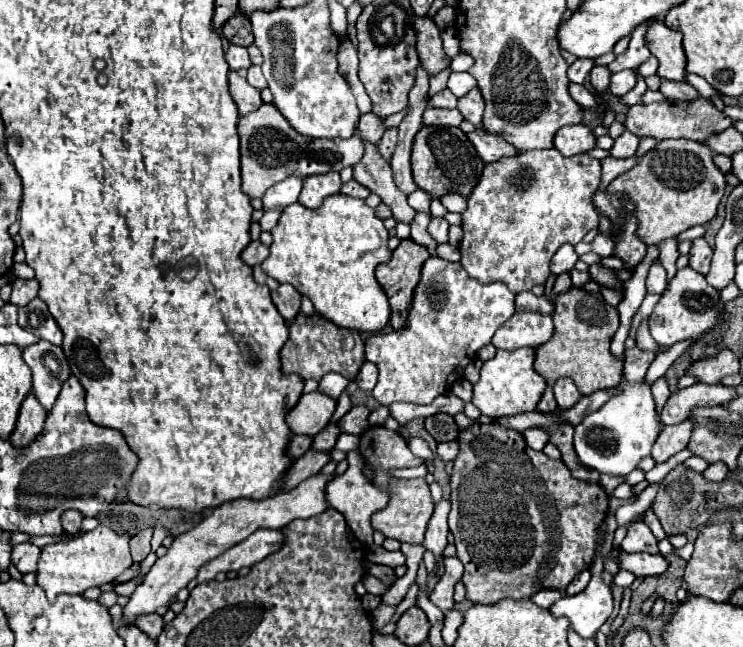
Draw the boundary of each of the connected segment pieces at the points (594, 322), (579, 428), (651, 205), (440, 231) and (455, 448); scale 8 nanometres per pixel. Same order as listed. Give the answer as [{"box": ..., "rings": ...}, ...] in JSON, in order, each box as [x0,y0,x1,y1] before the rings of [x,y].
[{"box":[535,288,623,394],"rings":[[[571,288],[567,292],[555,294],[553,298],[553,324],[555,332],[551,340],[535,350],[535,370],[553,384],[561,376],[569,376],[575,380],[581,394],[591,394],[595,390],[613,388],[621,382],[623,366],[609,352],[609,344],[613,334],[619,328],[619,312],[617,308],[605,304],[603,296],[591,294],[583,288]]]},{"box":[575,384,659,474],"rings":[[[623,384],[619,396],[613,396],[611,402],[603,404],[575,426],[575,452],[581,464],[601,474],[629,474],[637,468],[641,458],[651,454],[657,436],[659,424],[649,384]]]},{"box":[607,138,725,246],"rings":[[[677,138],[657,142],[655,148],[637,158],[631,170],[617,176],[607,192],[625,194],[627,200],[635,204],[633,216],[639,224],[637,234],[647,246],[655,246],[691,226],[711,222],[723,198],[725,184],[725,176],[713,164],[713,152],[707,144]]]},{"box":[427,218,449,242],"rings":[[[433,218],[429,222],[427,230],[435,242],[447,242],[447,228],[449,228],[449,224],[445,218]]]},{"box":[437,440,459,462],"rings":[[[457,440],[437,444],[437,456],[439,456],[443,462],[453,462],[455,456],[457,456],[457,452],[459,452],[459,444],[457,444]]]}]

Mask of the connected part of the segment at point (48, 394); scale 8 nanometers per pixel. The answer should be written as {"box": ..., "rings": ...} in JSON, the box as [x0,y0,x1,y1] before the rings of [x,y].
{"box":[23,340,71,410],"rings":[[[47,340],[23,348],[23,360],[33,372],[33,392],[45,410],[51,410],[67,374],[71,374],[63,350]]]}

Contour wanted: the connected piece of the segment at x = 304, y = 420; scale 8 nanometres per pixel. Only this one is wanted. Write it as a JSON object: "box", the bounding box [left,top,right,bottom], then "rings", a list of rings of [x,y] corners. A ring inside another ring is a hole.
{"box":[285,390,337,436],"rings":[[[319,390],[311,394],[303,394],[299,402],[287,412],[285,422],[291,430],[291,434],[305,434],[305,436],[317,436],[327,424],[329,418],[335,412],[337,402]]]}

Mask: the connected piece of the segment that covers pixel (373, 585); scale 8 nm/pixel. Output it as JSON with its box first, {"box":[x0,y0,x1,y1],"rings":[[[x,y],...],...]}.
{"box":[363,574,389,596],"rings":[[[371,574],[363,578],[363,586],[365,586],[365,590],[367,590],[369,594],[379,594],[379,596],[389,588],[387,584],[381,584],[381,582],[379,582],[375,576],[371,576]]]}

